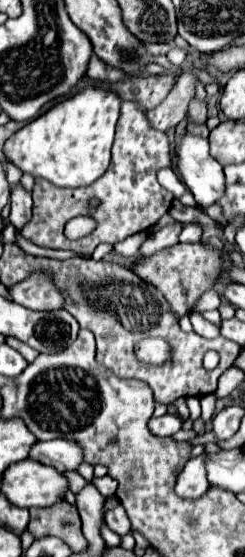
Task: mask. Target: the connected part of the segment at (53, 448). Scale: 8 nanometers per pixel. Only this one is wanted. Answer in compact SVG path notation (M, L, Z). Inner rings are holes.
M57 438L49 442L37 442L31 448L29 458L37 462L45 462L57 468L59 472L69 472L69 470L77 470L79 464L83 462L83 450L79 450L77 442Z

